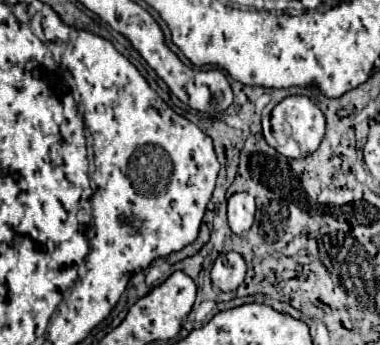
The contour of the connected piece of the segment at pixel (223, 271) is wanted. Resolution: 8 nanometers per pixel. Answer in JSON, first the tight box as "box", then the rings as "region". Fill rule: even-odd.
{"box":[211,253,245,293],"region":[[[225,253],[219,255],[213,269],[211,269],[211,281],[217,289],[229,293],[235,291],[245,279],[245,261],[239,253]]]}

